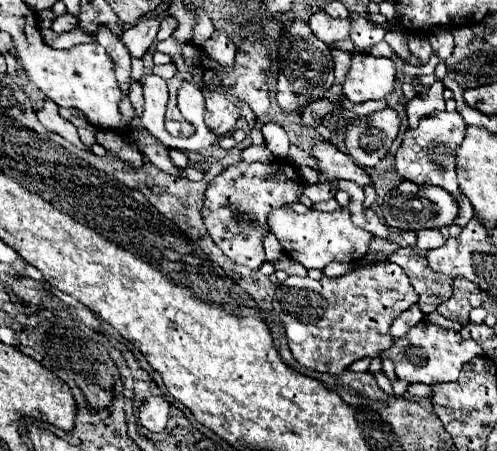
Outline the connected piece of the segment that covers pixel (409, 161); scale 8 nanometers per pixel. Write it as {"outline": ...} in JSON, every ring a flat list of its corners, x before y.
{"outline":[[437,112,433,116,427,116,419,122,417,128,409,128,405,132,403,144,395,156,397,172,401,178,415,182,415,184,431,184,441,186,443,190,457,194,459,184,455,182,455,148,463,140,465,122,459,112]]}

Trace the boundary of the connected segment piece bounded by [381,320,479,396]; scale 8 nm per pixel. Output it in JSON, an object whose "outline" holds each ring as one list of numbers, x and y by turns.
{"outline":[[421,320,415,328,407,332,407,336,401,336,393,342,389,350,385,350,381,356,389,356,395,362,395,382,393,392,405,394,407,388,415,382,423,384,441,384,441,382,453,382,459,378,459,372,463,370,463,364,469,362,479,354,479,344,475,340,463,340,459,332,447,330,441,326,435,326,427,320]]}

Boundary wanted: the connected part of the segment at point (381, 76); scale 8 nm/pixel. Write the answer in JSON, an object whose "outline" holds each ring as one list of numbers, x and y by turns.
{"outline":[[351,54,351,66,343,80,343,96,355,104,385,98,395,86,395,64,391,58]]}

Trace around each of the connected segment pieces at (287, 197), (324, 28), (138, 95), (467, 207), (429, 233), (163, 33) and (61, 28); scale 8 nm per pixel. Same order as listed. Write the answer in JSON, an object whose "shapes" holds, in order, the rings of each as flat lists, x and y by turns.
{"shapes":[[[237,162,225,168,205,192,203,220,213,238,213,242,235,262,247,268,259,268,267,258,263,252,263,236,269,232,267,214,275,208,289,206,301,196,303,184,297,172,281,162,261,164,261,162]],[[319,10,319,12,311,14,307,22,309,22,313,34,319,40,323,40,325,44,345,40,349,36,349,28,351,28,349,20,333,20,331,16,327,16,325,10]],[[137,82,131,84,129,100,131,100,133,108,135,108,135,120,139,120,139,116,143,114,143,88,141,88,141,84,137,84]],[[457,196,455,200,459,204,459,216,455,218,455,224,463,226,463,224,467,224,475,216,475,210,471,208,471,202,467,200,467,196]],[[419,230,417,232,417,248,419,250,433,250,445,244,445,238,441,236,439,230]],[[173,16,167,18,167,20,163,20,163,24,161,24,161,28,159,28,159,34,157,34,157,42,169,38,169,36,177,30,177,26,179,26,179,20,173,18]],[[63,14,63,16,59,16,59,18,53,22,51,30,57,32,57,34,61,34,61,32,69,32,69,30,73,30,75,26,77,26,77,18,71,16,71,14]]]}

